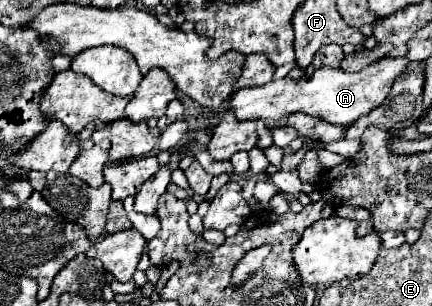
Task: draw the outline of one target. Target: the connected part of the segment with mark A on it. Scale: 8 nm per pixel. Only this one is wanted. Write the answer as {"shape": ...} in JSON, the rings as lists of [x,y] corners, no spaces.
{"shape":[[[381,58],[379,62],[369,64],[367,68],[355,74],[343,70],[319,68],[309,78],[301,80],[283,78],[257,88],[241,88],[231,96],[227,110],[231,110],[239,122],[261,120],[261,118],[283,120],[289,114],[303,112],[331,124],[351,124],[359,116],[369,114],[375,106],[379,106],[387,98],[395,78],[405,70],[407,62],[409,62],[407,58]]]}

